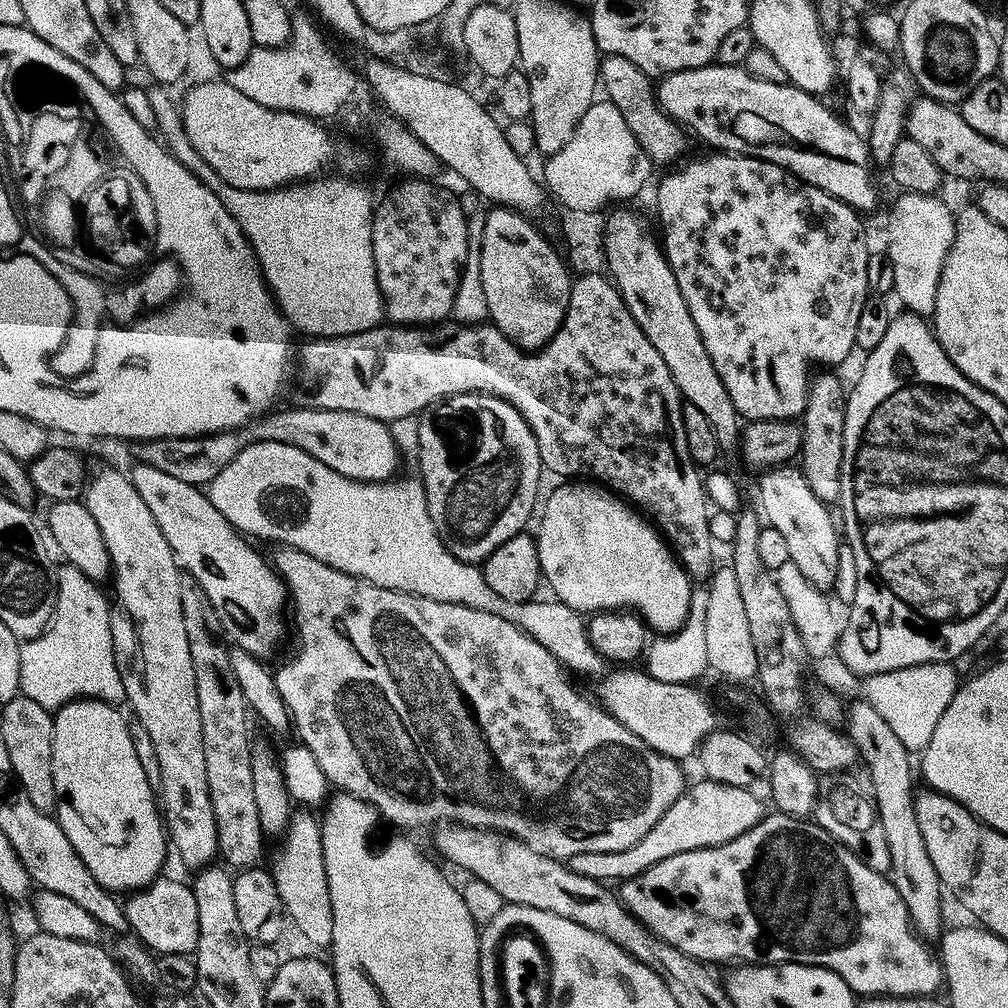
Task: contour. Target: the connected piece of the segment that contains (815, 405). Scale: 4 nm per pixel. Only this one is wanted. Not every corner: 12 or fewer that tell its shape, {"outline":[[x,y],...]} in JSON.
{"outline":[[810,380],[800,468],[815,496],[841,497],[846,388]]}

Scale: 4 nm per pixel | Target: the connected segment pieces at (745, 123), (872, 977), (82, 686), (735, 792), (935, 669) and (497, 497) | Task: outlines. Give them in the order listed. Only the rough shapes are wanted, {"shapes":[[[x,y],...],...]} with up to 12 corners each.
{"shapes":[[[739,64],[667,73],[661,108],[867,214],[868,141]],[[815,819],[756,848],[748,898],[794,964],[932,998],[944,965],[885,873]],[[65,563],[56,612],[20,645],[19,695],[125,699],[97,581]],[[707,778],[681,792],[634,846],[589,853],[602,882],[732,841],[764,818],[753,789]],[[948,662],[865,676],[910,750],[934,738],[962,677]],[[449,396],[418,423],[436,529],[483,562],[527,529],[538,438],[509,400]]]}

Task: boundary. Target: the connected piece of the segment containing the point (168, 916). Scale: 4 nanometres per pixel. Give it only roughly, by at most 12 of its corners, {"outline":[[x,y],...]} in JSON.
{"outline":[[157,878],[124,900],[131,931],[156,954],[195,953],[198,902]]}

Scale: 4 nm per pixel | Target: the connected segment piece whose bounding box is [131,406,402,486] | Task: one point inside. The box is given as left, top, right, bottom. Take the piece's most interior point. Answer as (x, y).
(360, 448)

